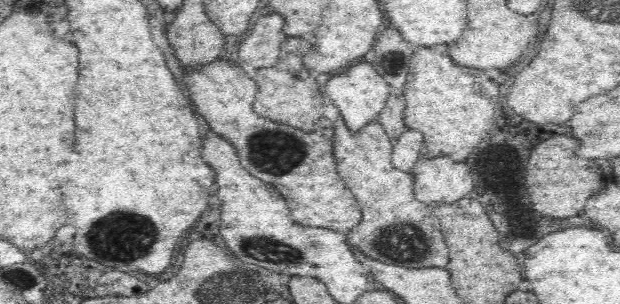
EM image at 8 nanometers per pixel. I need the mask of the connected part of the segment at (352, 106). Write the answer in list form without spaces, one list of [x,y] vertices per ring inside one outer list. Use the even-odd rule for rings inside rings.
[[[367,59],[353,63],[347,71],[340,71],[341,75],[334,75],[329,79],[322,90],[327,101],[337,105],[340,115],[345,117],[345,124],[351,132],[358,132],[364,125],[377,120],[377,117],[385,107],[391,87],[373,68]]]

